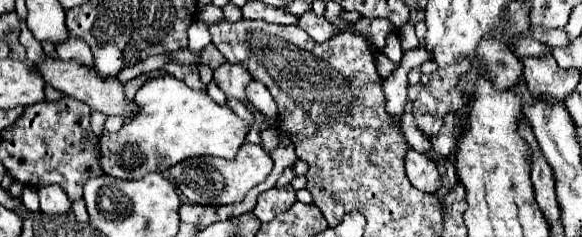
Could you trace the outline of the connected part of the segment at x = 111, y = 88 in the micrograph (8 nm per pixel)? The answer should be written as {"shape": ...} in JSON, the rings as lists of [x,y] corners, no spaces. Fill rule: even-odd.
{"shape":[[[47,57],[45,63],[39,63],[37,71],[43,75],[47,85],[55,87],[57,91],[77,101],[83,101],[95,111],[101,111],[105,115],[119,115],[119,117],[125,117],[125,121],[137,115],[137,109],[139,109],[137,103],[125,97],[125,85],[117,77],[99,77],[95,69],[87,69],[79,65],[77,61],[61,61],[61,59],[51,59],[51,57]]]}

